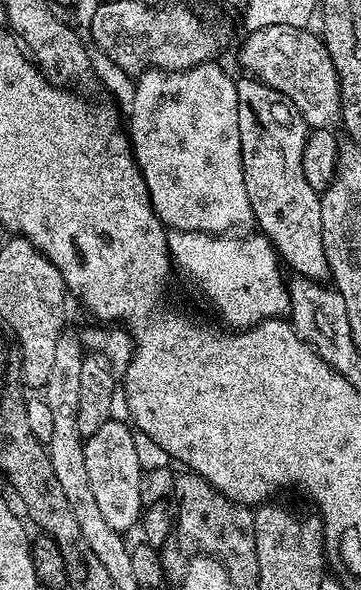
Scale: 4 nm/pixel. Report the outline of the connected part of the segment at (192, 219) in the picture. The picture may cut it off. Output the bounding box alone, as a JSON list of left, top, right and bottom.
[128,61,254,235]

